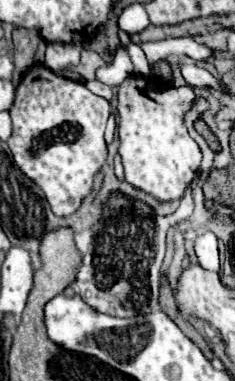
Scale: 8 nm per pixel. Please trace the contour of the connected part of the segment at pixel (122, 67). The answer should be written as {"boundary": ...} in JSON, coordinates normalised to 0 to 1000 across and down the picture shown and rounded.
{"boundary":[[[502,118],[485,160],[426,176],[409,207],[426,207],[434,218],[451,218],[468,228],[502,228],[536,202],[562,202],[562,197],[570,197],[570,171],[553,160],[545,129],[528,118]]]}

